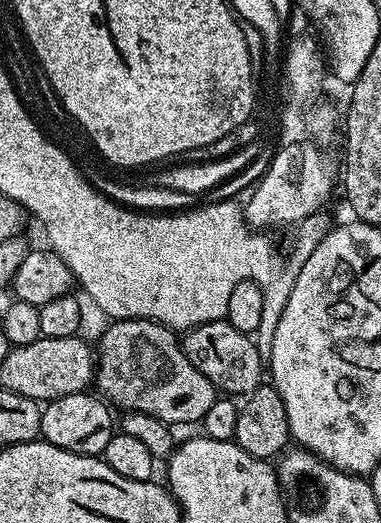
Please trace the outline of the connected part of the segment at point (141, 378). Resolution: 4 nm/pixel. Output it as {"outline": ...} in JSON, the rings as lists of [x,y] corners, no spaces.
{"outline":[[[114,320],[108,325],[110,328],[106,330],[101,336],[101,341],[96,341],[95,355],[97,358],[97,371],[95,373],[95,388],[98,393],[110,405],[116,406],[118,404],[121,410],[125,412],[142,412],[143,414],[151,414],[151,418],[159,418],[163,423],[170,426],[178,426],[177,424],[189,424],[192,422],[199,422],[207,414],[208,408],[211,407],[211,402],[215,402],[219,398],[219,393],[214,388],[213,383],[204,376],[196,368],[195,365],[187,358],[187,354],[181,349],[181,341],[178,333],[171,328],[165,328],[162,324],[156,324],[154,320]]]}

